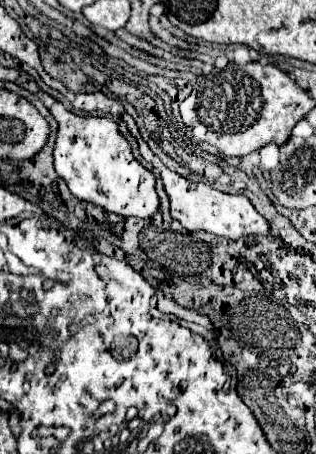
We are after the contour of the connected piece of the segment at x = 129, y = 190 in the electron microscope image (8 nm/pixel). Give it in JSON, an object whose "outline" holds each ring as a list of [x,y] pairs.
{"outline":[[[56,102],[50,108],[51,114],[58,121],[53,158],[55,172],[67,182],[69,190],[77,198],[93,202],[107,212],[139,218],[153,216],[153,212],[159,208],[155,176],[135,160],[131,146],[119,132],[117,124],[103,116],[79,116],[61,108],[61,102]]]}

